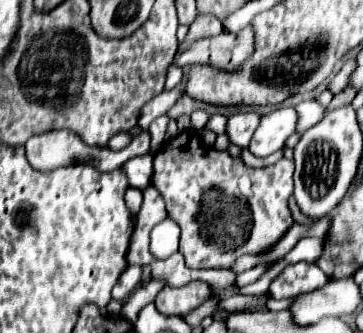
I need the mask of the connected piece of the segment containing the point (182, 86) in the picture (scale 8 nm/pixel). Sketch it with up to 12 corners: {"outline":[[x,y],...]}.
{"outline":[[190,69],[174,89],[162,91],[146,109],[138,127],[148,129],[156,117],[166,115],[170,107],[186,93]]}

